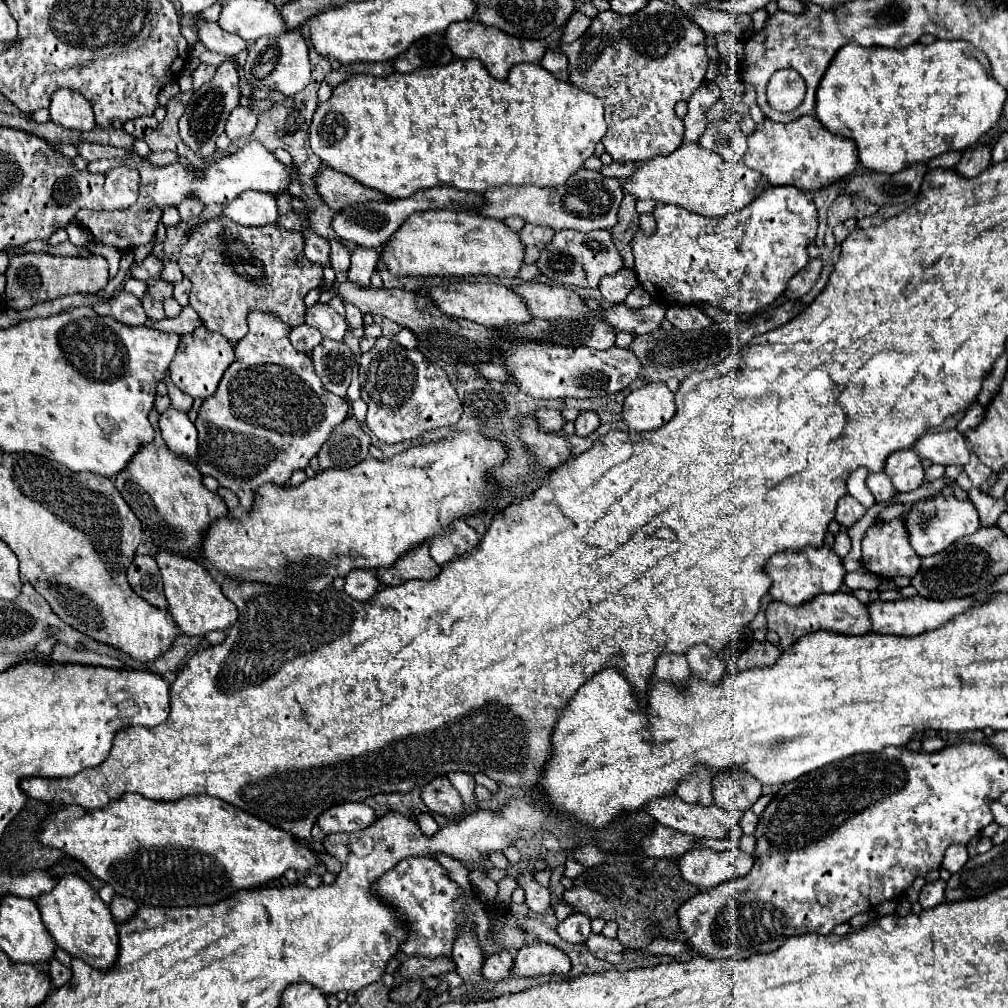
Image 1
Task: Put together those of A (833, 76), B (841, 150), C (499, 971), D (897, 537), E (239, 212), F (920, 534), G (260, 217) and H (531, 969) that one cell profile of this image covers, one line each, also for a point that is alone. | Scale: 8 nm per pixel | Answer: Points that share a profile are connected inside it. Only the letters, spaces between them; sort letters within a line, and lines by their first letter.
A
B
C
D
E G
F
H

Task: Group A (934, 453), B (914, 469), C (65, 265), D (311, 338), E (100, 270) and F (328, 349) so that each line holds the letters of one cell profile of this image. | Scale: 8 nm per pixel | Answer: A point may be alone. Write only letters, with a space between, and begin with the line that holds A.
A
B
C E
D
F

